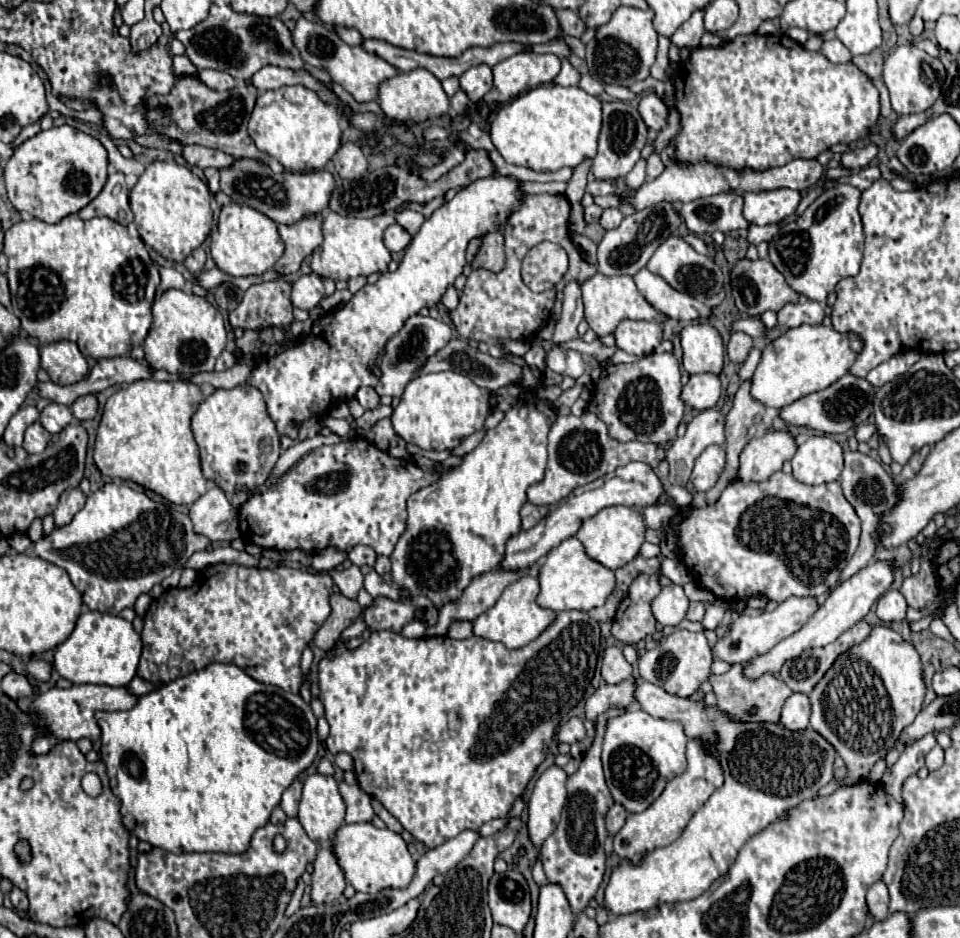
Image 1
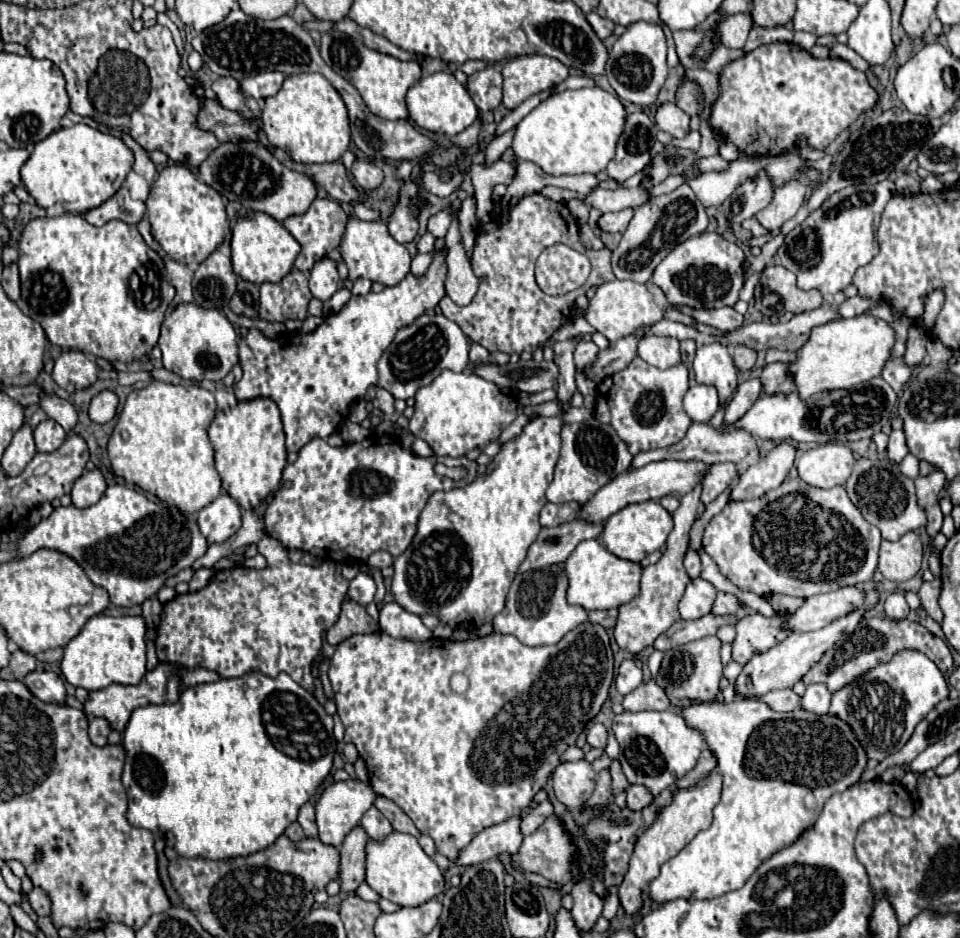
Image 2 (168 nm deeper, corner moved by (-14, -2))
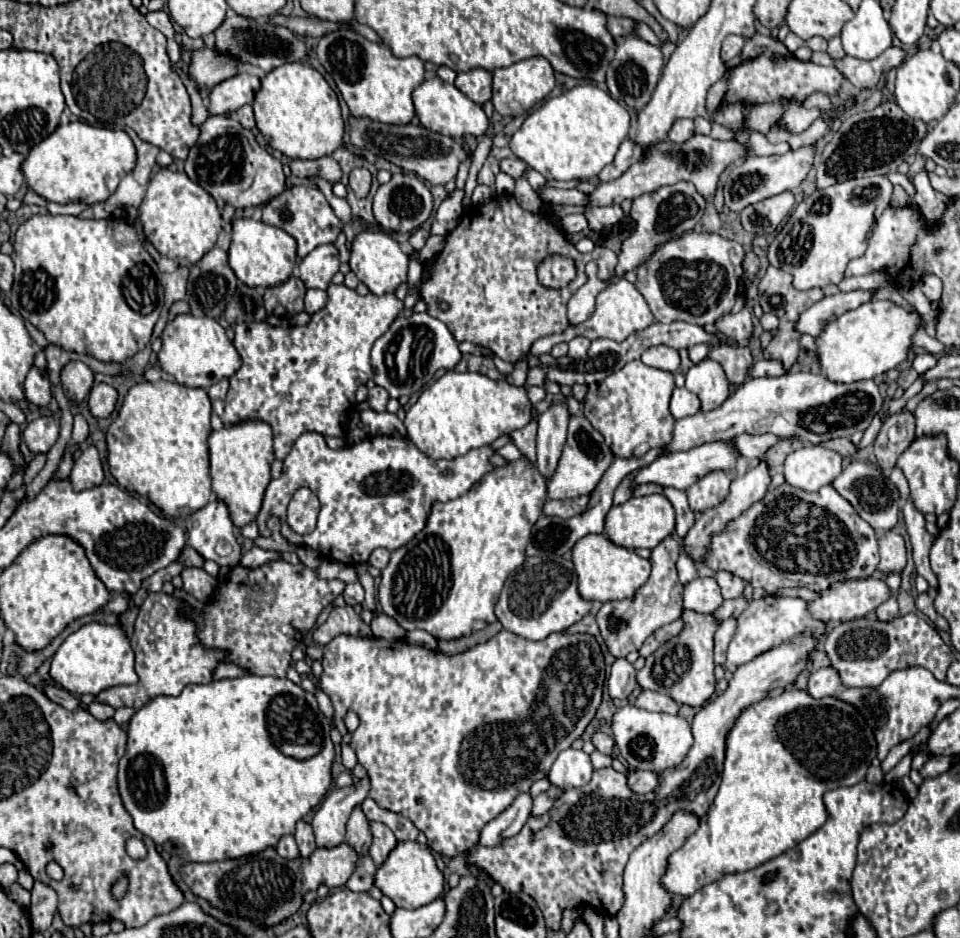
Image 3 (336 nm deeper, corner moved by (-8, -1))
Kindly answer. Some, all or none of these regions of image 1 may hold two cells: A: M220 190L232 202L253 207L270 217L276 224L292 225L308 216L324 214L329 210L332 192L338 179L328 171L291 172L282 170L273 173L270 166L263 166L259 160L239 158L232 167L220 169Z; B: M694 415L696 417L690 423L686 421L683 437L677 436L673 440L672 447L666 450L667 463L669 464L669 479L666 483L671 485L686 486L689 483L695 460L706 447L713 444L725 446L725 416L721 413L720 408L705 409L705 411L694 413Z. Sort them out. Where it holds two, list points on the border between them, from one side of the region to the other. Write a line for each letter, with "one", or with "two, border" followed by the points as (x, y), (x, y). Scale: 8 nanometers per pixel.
A: one
B: one

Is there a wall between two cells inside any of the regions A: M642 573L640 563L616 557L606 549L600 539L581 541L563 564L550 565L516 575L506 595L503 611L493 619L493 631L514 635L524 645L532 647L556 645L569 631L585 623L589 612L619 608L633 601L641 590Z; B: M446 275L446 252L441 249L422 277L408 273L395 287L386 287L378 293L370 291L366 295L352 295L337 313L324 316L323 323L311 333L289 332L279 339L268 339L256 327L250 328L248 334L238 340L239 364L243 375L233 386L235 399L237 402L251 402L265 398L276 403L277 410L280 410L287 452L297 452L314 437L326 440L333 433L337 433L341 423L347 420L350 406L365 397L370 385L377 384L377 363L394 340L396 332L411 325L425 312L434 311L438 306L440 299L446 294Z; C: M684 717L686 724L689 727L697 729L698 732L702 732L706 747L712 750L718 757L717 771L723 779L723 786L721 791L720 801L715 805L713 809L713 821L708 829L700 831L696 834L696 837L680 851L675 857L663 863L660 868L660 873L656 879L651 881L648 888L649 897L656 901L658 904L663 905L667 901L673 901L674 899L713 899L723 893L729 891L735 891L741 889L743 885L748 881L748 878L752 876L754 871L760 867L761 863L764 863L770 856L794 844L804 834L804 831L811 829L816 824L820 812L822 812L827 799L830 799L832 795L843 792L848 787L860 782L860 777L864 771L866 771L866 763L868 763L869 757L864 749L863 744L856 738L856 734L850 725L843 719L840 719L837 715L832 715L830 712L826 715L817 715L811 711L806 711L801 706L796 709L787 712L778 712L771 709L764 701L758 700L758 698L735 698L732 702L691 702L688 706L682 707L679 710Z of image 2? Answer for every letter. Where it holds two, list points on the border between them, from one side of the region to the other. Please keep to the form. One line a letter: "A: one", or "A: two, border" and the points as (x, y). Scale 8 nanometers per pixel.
A: two, border (564, 563), (568, 581), (566, 599), (572, 604), (583, 606), (589, 611)
B: one
C: one

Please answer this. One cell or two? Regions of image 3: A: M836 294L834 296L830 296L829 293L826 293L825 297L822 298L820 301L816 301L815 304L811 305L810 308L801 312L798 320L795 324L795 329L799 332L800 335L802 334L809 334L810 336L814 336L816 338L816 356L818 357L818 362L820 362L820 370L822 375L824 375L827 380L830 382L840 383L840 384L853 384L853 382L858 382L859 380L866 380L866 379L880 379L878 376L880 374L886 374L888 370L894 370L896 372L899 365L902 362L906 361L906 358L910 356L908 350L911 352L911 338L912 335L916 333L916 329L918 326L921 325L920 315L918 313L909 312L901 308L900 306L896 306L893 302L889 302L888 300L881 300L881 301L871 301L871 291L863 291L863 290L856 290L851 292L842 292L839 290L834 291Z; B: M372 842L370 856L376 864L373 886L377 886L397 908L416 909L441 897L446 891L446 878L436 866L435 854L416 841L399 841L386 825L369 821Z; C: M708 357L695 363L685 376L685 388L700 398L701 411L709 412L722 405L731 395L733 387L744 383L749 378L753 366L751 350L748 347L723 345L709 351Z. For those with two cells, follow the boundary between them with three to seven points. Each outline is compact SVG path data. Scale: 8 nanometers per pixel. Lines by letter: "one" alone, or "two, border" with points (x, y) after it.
A: two, border (870, 301), (866, 301), (838, 315), (829, 321), (816, 337)
B: two, border (398, 840), (387, 854), (376, 866)
C: two, border (707, 357), (715, 359), (721, 365), (725, 377), (733, 386)

